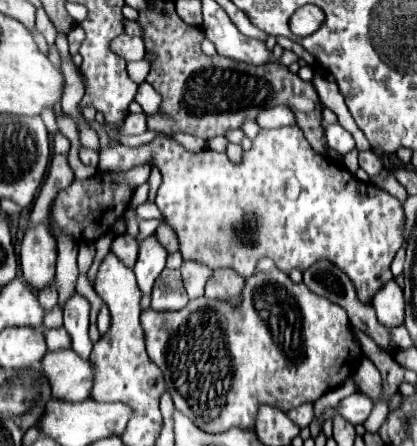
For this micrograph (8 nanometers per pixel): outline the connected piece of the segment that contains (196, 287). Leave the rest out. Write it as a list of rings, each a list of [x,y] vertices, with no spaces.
[[[184,262],[182,264],[182,278],[184,278],[184,288],[188,292],[188,298],[200,298],[204,296],[204,286],[208,282],[208,278],[212,276],[210,268],[204,268],[202,264],[192,264],[192,262]]]

